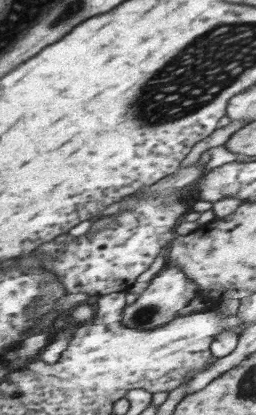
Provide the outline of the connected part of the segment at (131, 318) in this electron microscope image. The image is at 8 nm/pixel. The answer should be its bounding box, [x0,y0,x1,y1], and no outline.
[120,265,199,330]

